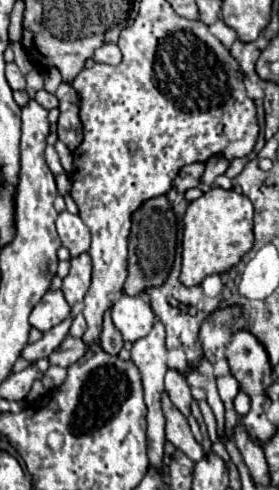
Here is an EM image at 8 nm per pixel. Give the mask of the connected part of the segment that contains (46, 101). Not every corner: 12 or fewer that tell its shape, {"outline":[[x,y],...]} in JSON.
{"outline":[[39,90],[35,94],[37,100],[43,108],[51,110],[59,106],[57,96]]}

